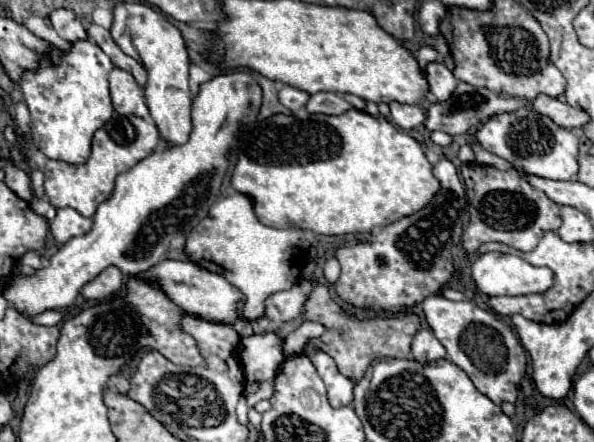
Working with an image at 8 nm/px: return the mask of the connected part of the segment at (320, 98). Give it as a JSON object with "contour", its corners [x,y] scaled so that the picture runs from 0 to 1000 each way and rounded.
{"contour":[[[535,208],[515,235],[515,249],[522,258],[552,258],[552,262],[572,262],[572,258],[586,253],[589,244],[593,244],[593,235],[586,235],[566,208]]]}

